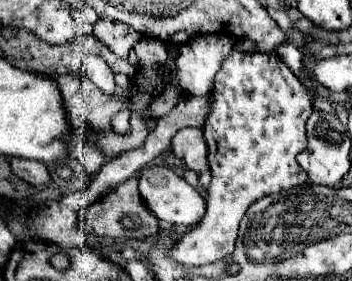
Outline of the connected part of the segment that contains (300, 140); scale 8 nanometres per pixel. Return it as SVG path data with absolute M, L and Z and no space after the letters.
M233 51L223 61L213 87L209 119L203 127L213 173L207 189L207 213L169 251L173 261L207 265L229 257L235 247L239 221L253 201L307 181L307 173L295 157L307 147L305 121L311 113L311 95L277 55Z

